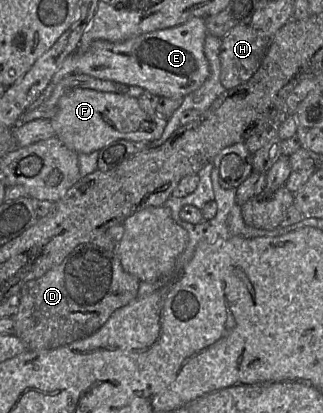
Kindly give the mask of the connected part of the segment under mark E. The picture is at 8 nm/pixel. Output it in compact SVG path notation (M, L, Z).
M192 17L183 24L155 30L119 42L95 40L86 50L75 51L63 61L52 77L55 85L71 73L82 73L125 85L135 85L157 96L185 97L198 89L209 75L204 54L207 35L204 18Z

